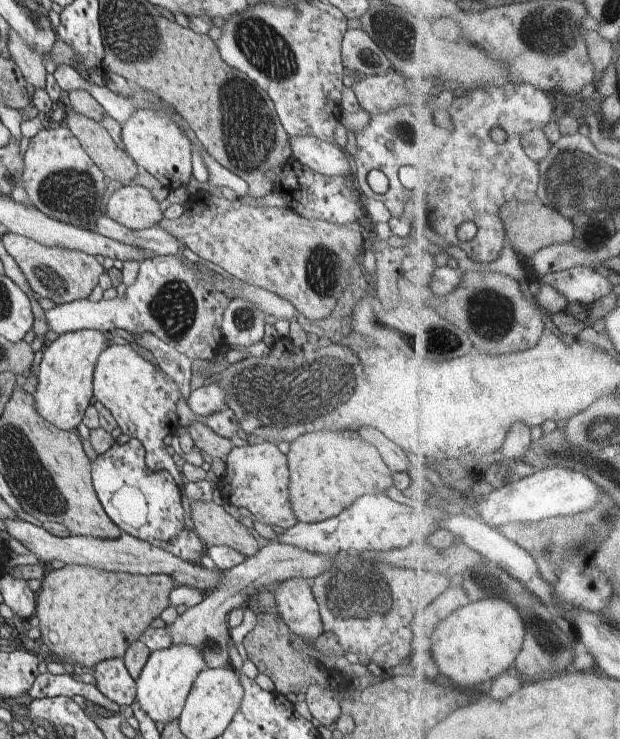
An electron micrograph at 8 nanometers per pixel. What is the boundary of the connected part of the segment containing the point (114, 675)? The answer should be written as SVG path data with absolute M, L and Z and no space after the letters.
M123 658L106 659L90 671L96 679L96 688L116 704L131 706L136 698L136 682L124 664Z

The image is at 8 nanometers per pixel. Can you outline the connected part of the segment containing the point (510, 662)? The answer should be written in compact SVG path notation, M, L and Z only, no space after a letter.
M491 597L472 601L446 618L426 646L432 648L444 680L455 686L472 686L473 690L478 684L499 678L516 666L527 636L528 624L522 612L510 600Z

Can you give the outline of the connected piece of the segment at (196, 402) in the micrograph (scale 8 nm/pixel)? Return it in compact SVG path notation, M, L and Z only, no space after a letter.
M208 383L186 397L190 410L198 416L210 416L214 412L229 408L226 392L217 383Z

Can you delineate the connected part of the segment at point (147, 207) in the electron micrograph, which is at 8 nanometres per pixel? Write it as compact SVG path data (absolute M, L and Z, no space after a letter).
M128 184L110 194L106 204L108 217L130 230L146 230L165 218L152 192L142 185Z

